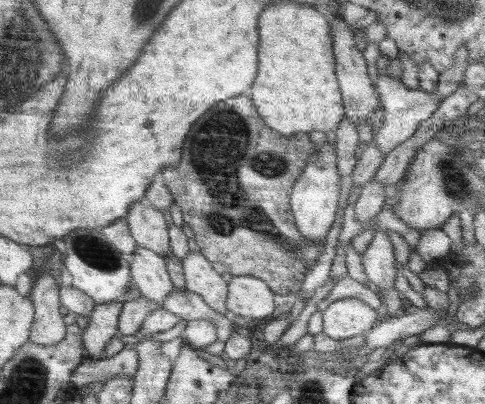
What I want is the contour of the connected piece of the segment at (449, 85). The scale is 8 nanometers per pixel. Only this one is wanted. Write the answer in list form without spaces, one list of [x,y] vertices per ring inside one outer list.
[[[463,44],[463,46],[459,46],[459,50],[455,50],[453,64],[445,70],[443,75],[438,77],[437,86],[435,86],[435,90],[431,94],[425,92],[421,87],[406,87],[401,81],[391,78],[387,74],[387,70],[375,69],[379,74],[377,83],[379,95],[382,95],[383,118],[381,118],[380,125],[373,129],[372,141],[377,145],[377,149],[381,153],[388,154],[399,143],[403,143],[403,141],[415,134],[420,124],[433,115],[442,99],[450,96],[459,87],[469,65],[469,62],[467,62],[469,58],[467,57],[469,57],[469,52],[467,52],[467,46]]]

